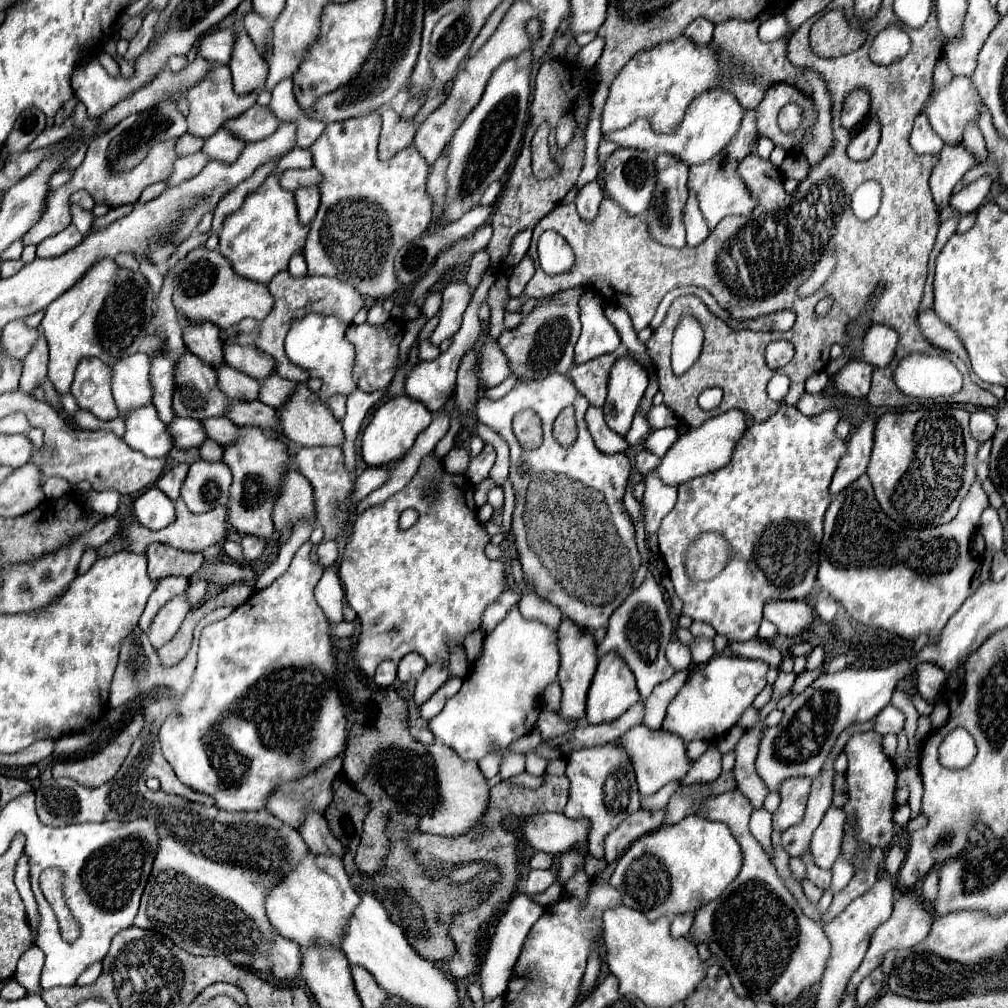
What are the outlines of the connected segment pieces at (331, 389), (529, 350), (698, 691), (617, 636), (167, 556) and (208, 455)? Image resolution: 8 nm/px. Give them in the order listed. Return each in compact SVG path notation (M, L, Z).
M307 314L291 322L291 330L285 338L285 353L295 365L310 372L310 375L322 379L319 398L327 402L333 394L351 394L357 390L355 378L355 346L345 338L349 324L337 316Z
M581 288L561 290L535 306L521 326L515 330L505 330L499 336L499 348L509 358L513 374L521 380L543 380L545 376L557 372L567 374L573 366L573 348L579 338L579 298Z
M713 656L703 668L697 668L675 700L667 708L663 730L677 734L689 744L691 740L717 742L731 730L741 714L753 704L755 696L765 688L765 674L771 666L763 660L747 660L737 656Z
M647 576L645 582L611 614L607 636L599 644L599 656L607 652L619 652L623 660L627 660L629 668L635 672L637 688L641 700L647 700L653 688L665 680L669 680L675 670L665 658L665 648L673 634L673 622L669 618L669 608L663 600L663 592L653 576Z
M149 544L147 546L149 558L149 576L151 580L161 580L167 576L185 576L189 578L195 574L203 564L201 552L183 552L169 544Z
M207 440L207 444L203 444L203 448L199 448L201 458L207 462L219 462L223 460L223 446L217 444L215 440Z

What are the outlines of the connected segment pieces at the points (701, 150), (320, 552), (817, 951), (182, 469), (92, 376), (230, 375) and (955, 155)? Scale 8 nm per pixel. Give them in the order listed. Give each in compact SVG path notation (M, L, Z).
M709 90L699 94L687 106L681 124L671 134L659 134L651 128L651 124L645 118L639 118L623 130L605 134L605 140L617 142L621 148L639 148L653 154L673 154L673 156L679 156L679 160L687 160L687 164L703 164L727 148L727 144L735 138L743 116L745 116L745 108L739 104L735 94L727 90L725 92Z
M329 540L329 542L321 542L319 548L317 548L317 560L321 566L331 566L339 556L339 546L335 540Z
M739 790L723 792L701 804L697 814L727 824L741 844L743 868L717 900L697 912L689 936L697 942L703 940L711 944L711 954L723 962L739 996L763 1000L773 1006L787 1006L821 980L825 962L831 954L831 942L823 928L801 912L795 896L779 878L765 850L751 836L751 812L753 806Z
M179 464L175 468L171 468L167 474L163 474L159 480L157 480L157 486L161 492L165 492L171 500L177 500L179 498L179 492L181 492L181 484L187 476L187 464Z
M83 358L77 366L71 394L77 398L79 408L93 412L101 420L113 420L119 416L111 394L113 370L97 358Z
M223 364L215 368L219 376L219 386L229 396L229 400L257 400L259 398L259 380L253 380L251 376Z
M963 143L945 145L937 162L939 164L935 164L935 168L931 172L931 192L933 192L937 208L947 208L953 186L979 163L963 146Z

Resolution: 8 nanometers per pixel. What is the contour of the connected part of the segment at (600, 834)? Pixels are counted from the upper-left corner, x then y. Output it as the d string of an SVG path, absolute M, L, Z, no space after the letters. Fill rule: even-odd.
M617 742L571 750L567 758L565 776L569 778L569 802L565 806L565 816L591 820L589 854L593 858L603 858L603 838L615 830L629 814L641 808L631 758Z

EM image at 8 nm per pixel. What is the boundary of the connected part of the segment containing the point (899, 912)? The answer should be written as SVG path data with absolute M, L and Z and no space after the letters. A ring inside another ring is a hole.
M907 892L905 896L901 896L901 898L895 902L895 906L893 906L891 918L875 930L875 934L873 934L873 938L871 938L871 942L869 942L869 950L867 950L867 954L865 954L861 966L853 972L853 976L851 976L851 980L849 980L847 992L857 990L857 986L861 984L861 980L863 980L865 976L869 976L869 974L881 964L881 960L883 960L883 956L885 956L887 950L891 950L891 948L911 948L911 946L915 946L919 940L923 940L923 938L927 936L929 928L931 928L931 916L933 916L933 912L929 912L929 906L927 906L915 892Z

